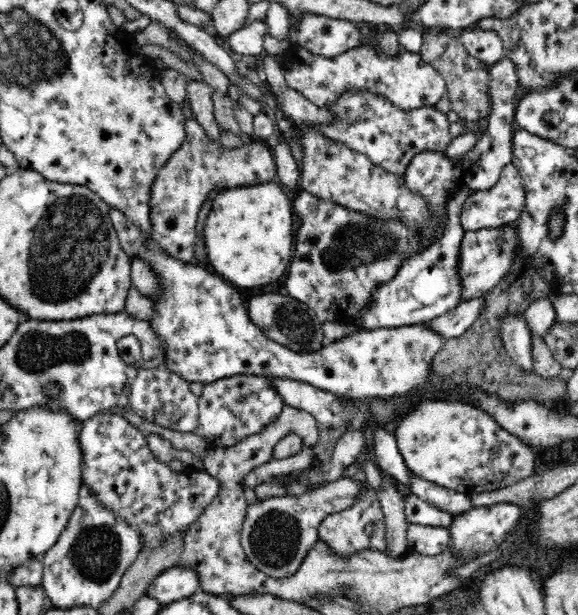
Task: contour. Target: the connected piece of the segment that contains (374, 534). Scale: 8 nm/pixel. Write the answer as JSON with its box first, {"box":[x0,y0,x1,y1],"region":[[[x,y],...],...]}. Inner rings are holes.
{"box":[317,489,388,560],"region":[[[374,489],[362,494],[360,500],[356,500],[350,508],[324,517],[318,527],[317,535],[319,540],[329,548],[331,554],[343,560],[350,560],[350,556],[360,554],[364,550],[388,553],[385,516]]]}

